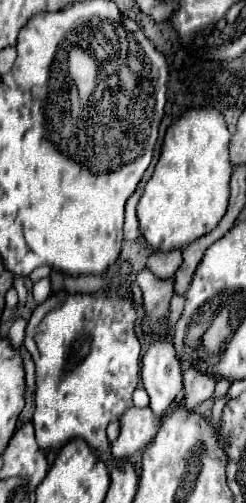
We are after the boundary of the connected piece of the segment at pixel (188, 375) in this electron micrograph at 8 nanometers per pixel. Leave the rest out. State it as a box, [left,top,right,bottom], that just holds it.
[184,367,216,409]

